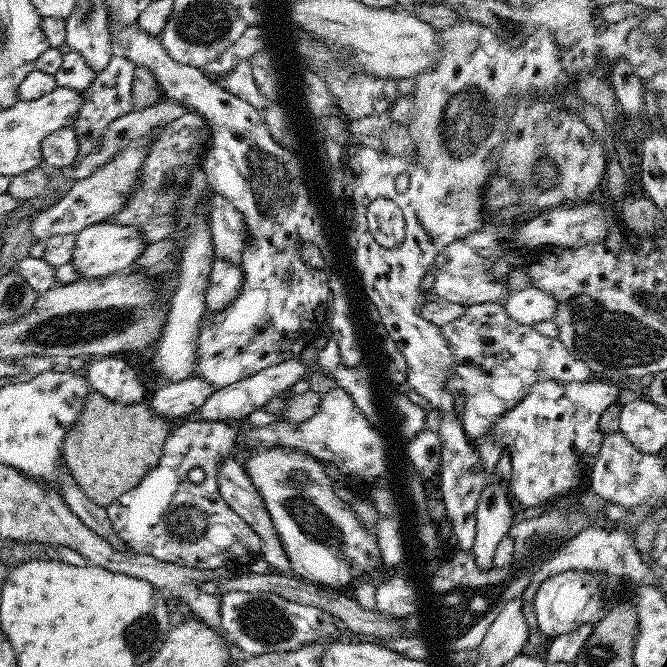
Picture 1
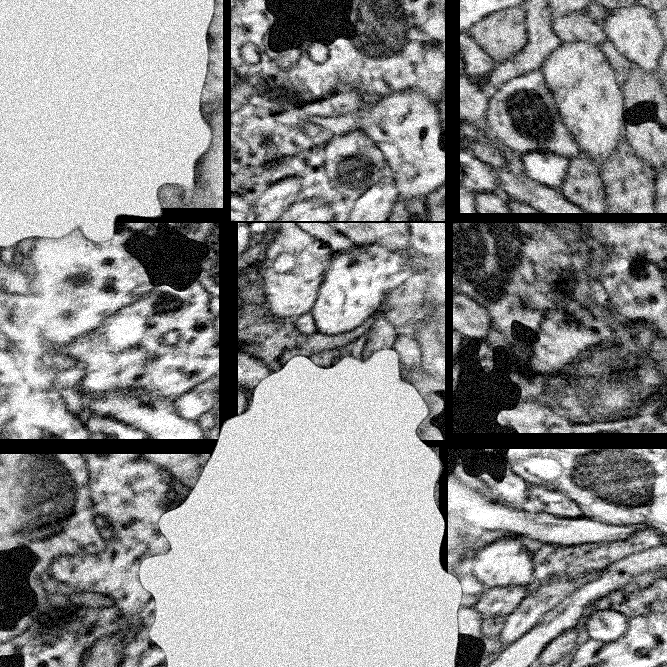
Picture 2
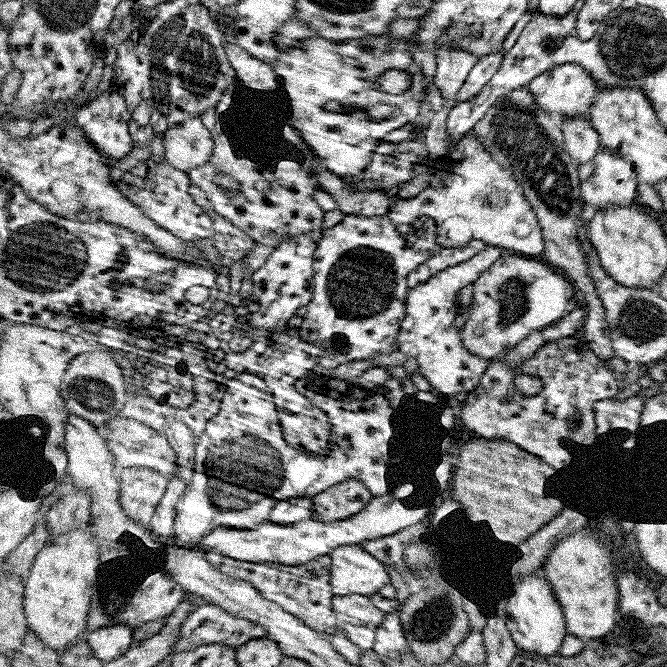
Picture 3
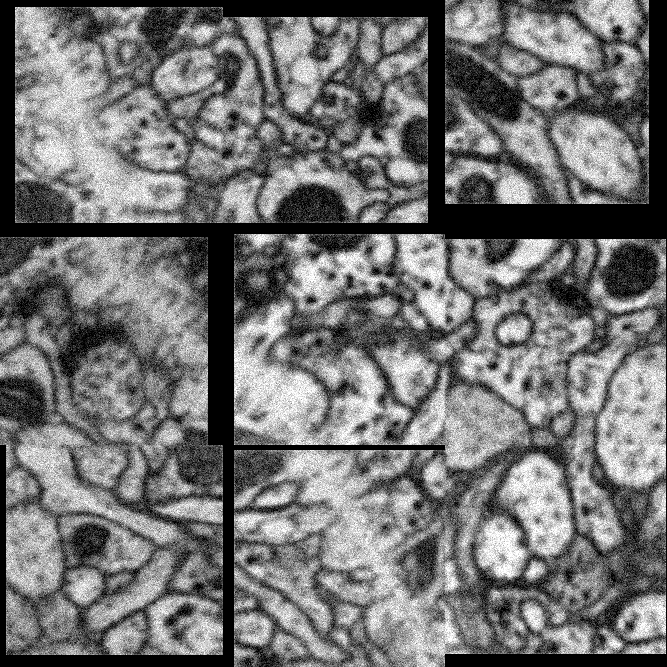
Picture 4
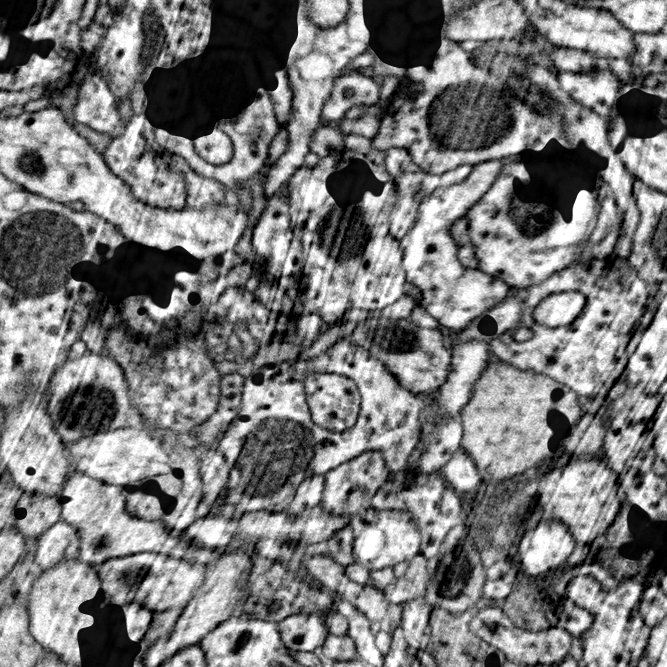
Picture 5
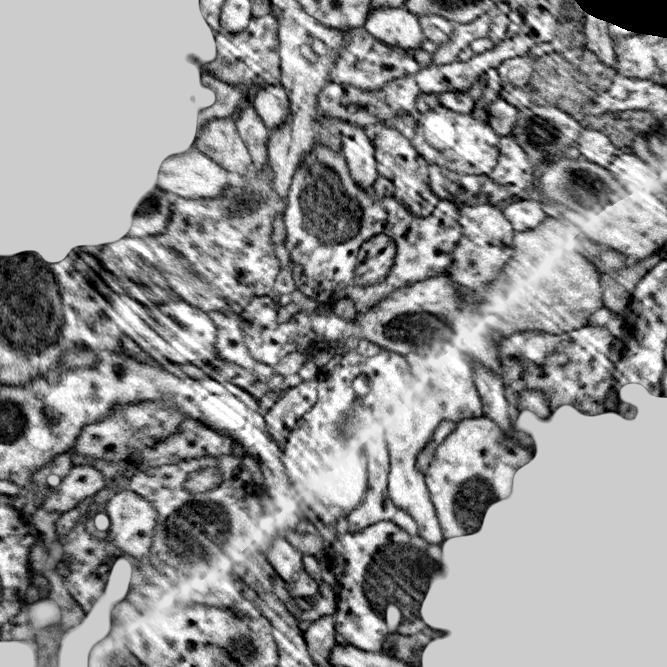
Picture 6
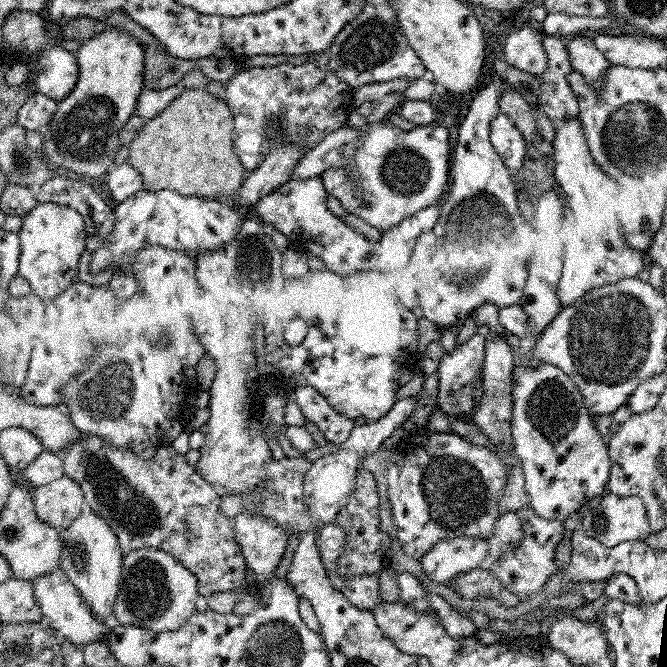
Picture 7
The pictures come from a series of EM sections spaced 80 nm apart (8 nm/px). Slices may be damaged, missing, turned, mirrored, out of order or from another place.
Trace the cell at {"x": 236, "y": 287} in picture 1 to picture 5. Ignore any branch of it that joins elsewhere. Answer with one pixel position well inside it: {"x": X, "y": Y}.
{"x": 350, "y": 489}

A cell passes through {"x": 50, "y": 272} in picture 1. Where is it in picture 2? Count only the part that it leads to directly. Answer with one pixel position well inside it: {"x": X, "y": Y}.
{"x": 464, "y": 625}

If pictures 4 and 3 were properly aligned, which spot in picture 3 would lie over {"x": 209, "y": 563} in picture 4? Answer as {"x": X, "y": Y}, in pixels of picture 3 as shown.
{"x": 232, "y": 604}

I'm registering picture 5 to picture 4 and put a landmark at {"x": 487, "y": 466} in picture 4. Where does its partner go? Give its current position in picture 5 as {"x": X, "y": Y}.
{"x": 530, "y": 471}

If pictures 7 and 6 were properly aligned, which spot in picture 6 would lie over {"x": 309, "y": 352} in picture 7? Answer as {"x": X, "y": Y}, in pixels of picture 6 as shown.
{"x": 345, "y": 398}

